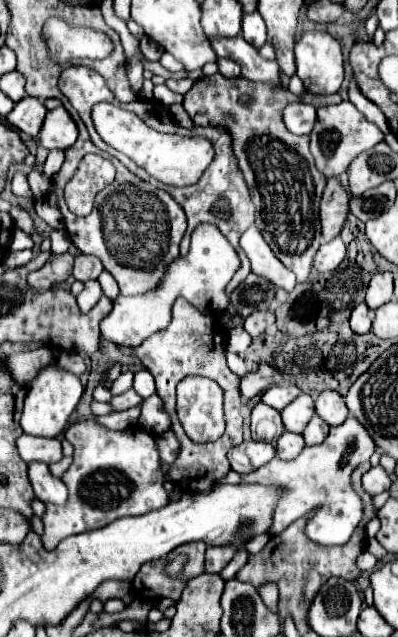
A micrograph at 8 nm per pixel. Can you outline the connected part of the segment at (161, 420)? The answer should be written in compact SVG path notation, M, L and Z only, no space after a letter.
M152 395L148 399L142 401L142 413L138 423L148 429L148 433L158 435L158 433L166 433L170 429L170 417L162 405L162 399L158 395Z

